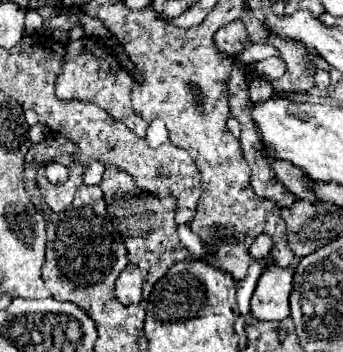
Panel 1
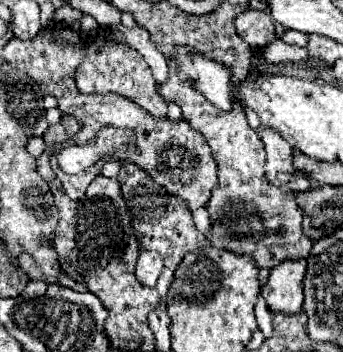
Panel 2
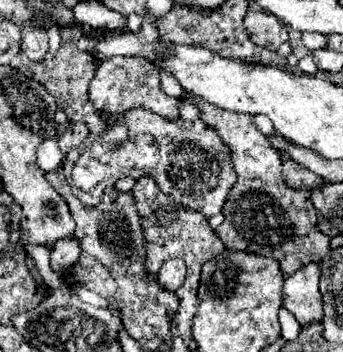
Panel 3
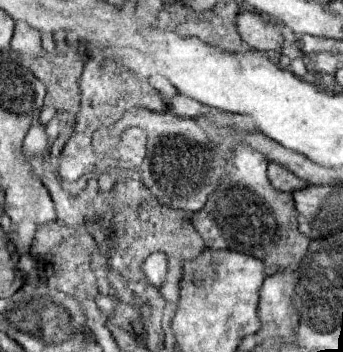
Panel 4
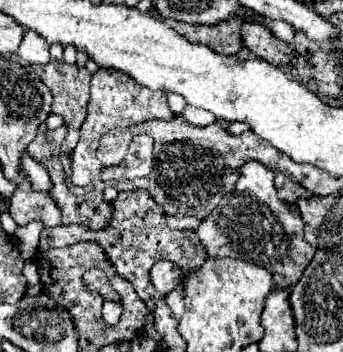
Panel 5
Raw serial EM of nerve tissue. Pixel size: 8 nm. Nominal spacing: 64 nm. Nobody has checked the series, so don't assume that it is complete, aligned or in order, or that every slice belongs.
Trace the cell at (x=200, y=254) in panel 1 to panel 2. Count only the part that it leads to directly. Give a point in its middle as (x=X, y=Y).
(x=202, y=220)

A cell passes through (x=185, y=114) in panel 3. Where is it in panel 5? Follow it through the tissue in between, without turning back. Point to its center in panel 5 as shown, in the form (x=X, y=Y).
(x=196, y=117)

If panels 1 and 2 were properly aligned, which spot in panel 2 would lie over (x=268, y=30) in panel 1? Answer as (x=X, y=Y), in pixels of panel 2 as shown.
(x=285, y=15)

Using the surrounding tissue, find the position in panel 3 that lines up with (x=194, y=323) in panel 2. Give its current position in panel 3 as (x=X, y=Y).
(x=217, y=327)

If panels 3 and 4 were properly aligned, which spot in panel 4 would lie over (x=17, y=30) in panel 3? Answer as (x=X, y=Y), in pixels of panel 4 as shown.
(x=10, y=16)

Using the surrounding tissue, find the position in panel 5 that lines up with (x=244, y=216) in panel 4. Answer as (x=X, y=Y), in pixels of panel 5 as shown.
(x=250, y=225)

